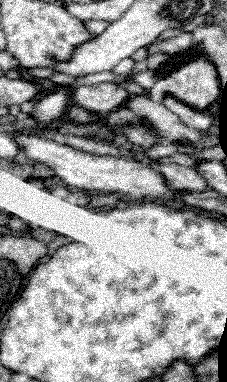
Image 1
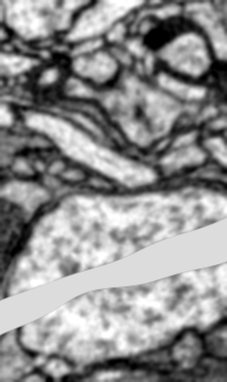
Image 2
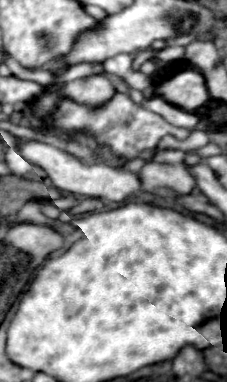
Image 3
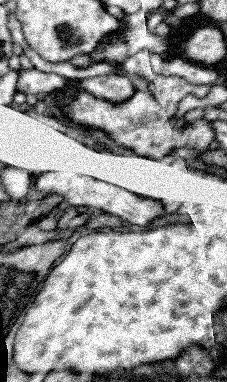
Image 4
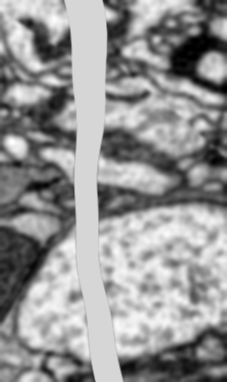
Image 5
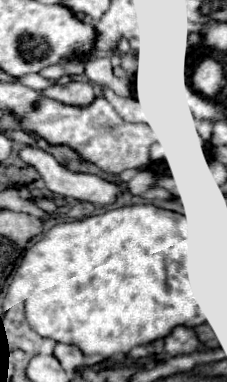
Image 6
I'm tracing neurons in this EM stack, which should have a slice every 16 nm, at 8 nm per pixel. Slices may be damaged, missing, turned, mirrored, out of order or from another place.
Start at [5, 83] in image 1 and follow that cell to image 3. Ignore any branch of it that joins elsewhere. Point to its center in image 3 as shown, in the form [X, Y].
[10, 91]

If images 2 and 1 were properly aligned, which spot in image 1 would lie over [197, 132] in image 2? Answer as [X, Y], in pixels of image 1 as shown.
[196, 158]

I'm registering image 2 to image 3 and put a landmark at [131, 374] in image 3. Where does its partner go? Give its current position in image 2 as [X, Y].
[130, 360]

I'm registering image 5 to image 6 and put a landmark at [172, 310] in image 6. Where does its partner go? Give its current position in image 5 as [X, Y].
[200, 318]

